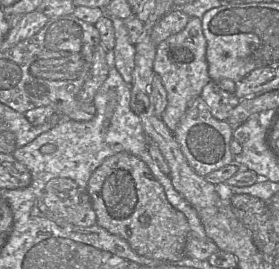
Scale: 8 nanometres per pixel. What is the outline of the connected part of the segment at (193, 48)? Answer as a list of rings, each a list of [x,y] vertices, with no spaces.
[[[190,17],[182,31],[169,36],[156,46],[153,70],[160,77],[167,92],[167,106],[161,119],[173,133],[188,106],[212,80],[208,73],[206,49],[201,19],[197,17]]]

